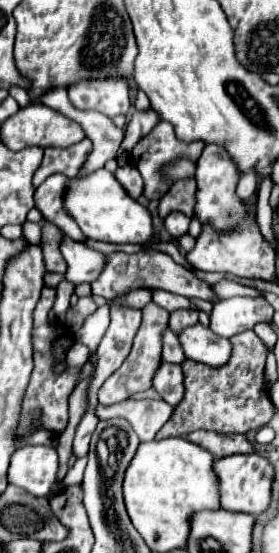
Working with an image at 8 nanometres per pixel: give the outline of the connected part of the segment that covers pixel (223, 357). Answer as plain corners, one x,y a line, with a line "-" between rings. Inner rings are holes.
202,324
190,326
180,336
180,344
186,356
194,362
202,362
206,366
224,366
230,360
230,340
218,338
212,330
204,328

